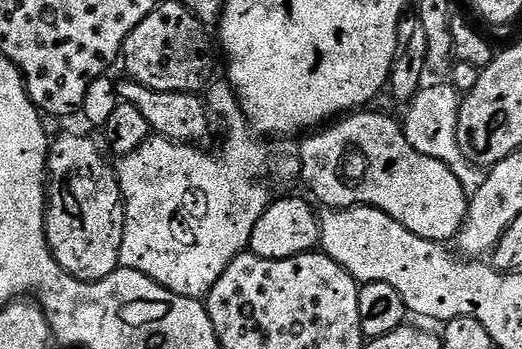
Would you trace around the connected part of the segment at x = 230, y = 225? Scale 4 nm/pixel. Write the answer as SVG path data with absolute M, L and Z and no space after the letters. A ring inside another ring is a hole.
M229 83L215 84L208 84L205 100L208 110L216 118L223 117L223 125L228 129L227 138L223 141L223 157L214 157L206 153L203 147L191 143L152 135L145 143L141 143L141 147L137 147L137 151L122 158L117 165L117 180L125 215L120 266L153 279L177 295L196 299L206 298L213 283L221 279L225 267L229 267L229 263L233 263L233 259L237 259L237 255L250 246L253 227L257 227L257 219L261 219L273 197L259 182L259 177L267 177L272 173L283 181L291 181L303 172L296 146L283 143L276 153L270 153L253 132L235 88Z

